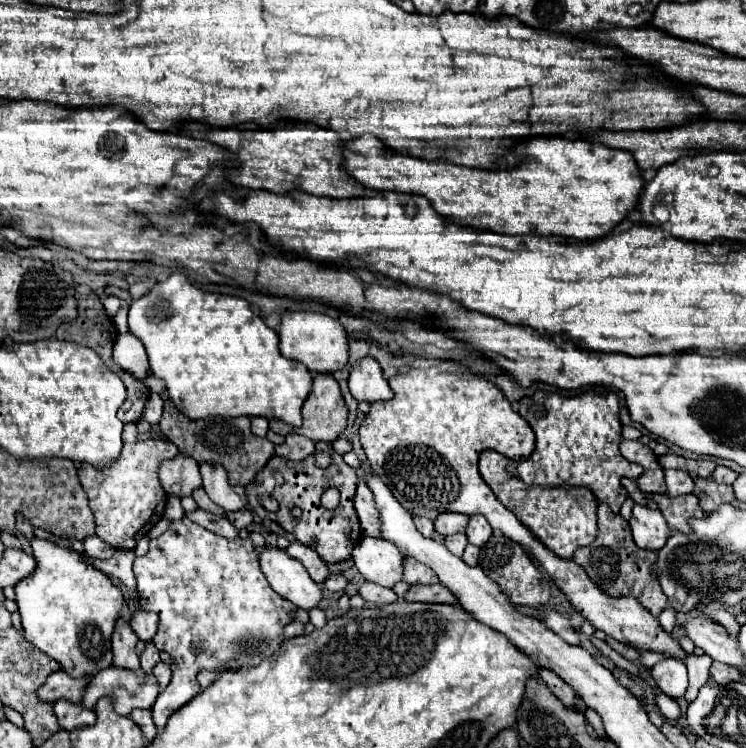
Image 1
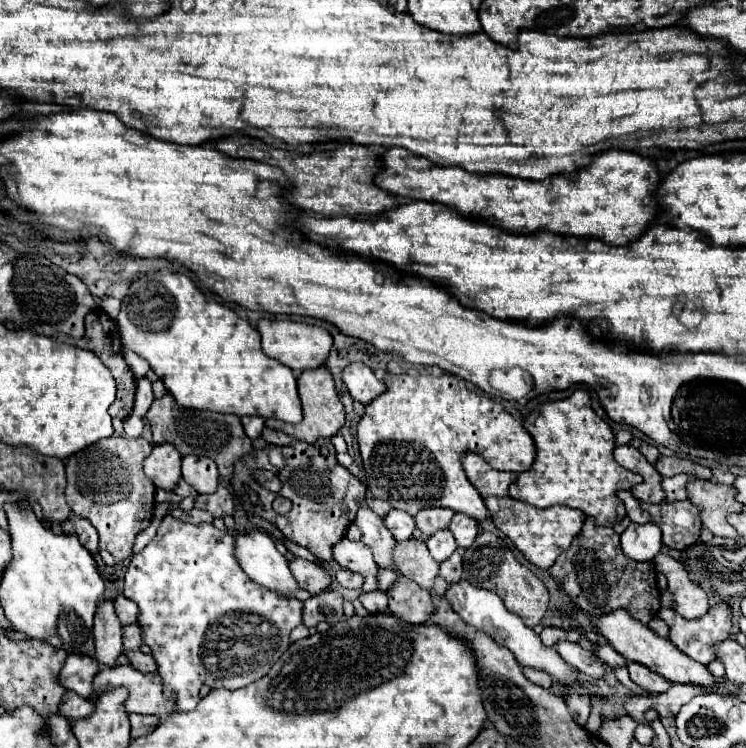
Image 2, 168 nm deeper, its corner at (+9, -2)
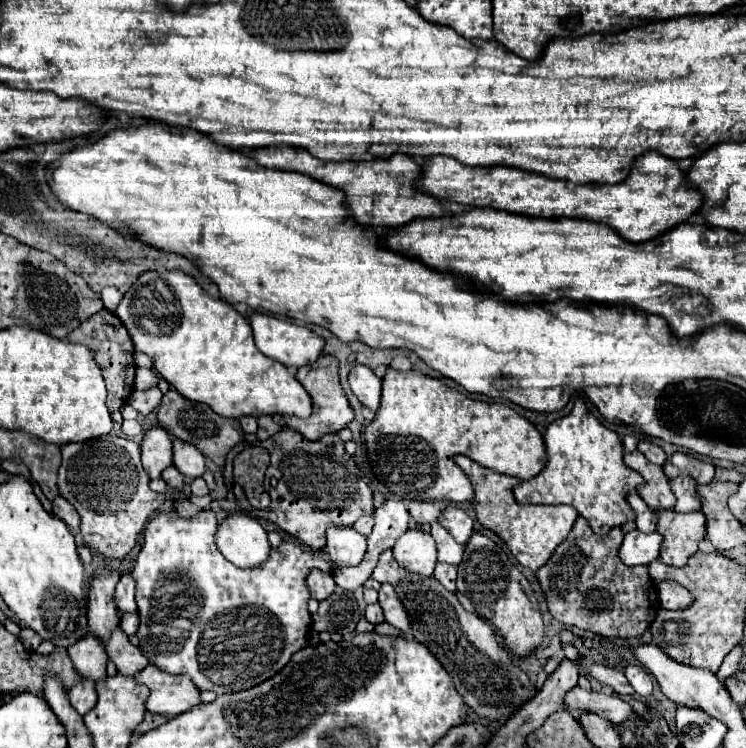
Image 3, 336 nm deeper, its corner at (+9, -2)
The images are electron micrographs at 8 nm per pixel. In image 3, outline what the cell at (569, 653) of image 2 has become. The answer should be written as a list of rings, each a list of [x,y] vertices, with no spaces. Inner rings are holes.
[[[588,663],[588,675],[590,675],[590,679],[594,679],[606,687],[612,687],[618,695],[634,695],[634,689],[630,689],[630,683],[626,681],[624,673],[620,673],[616,669],[610,669],[602,663]]]

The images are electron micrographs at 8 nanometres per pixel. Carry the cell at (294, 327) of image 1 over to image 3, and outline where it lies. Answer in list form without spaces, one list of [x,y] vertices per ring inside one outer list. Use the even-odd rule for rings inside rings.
[[[254,313],[250,317],[250,325],[254,331],[254,341],[256,347],[270,359],[280,361],[282,365],[286,365],[290,371],[300,369],[302,365],[312,365],[324,349],[324,339],[320,335],[316,335],[314,331],[310,331],[308,327],[300,327],[294,321],[288,318],[278,318],[272,315],[262,315],[262,313]]]

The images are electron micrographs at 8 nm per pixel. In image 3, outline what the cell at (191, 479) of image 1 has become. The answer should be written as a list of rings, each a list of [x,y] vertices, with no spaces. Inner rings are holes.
[[[152,427],[146,431],[142,441],[142,465],[150,479],[158,479],[166,467],[174,465],[172,439],[162,427]]]

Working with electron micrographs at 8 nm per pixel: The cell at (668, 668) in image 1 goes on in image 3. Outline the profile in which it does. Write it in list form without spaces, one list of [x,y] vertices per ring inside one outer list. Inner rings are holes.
[[[628,665],[626,671],[624,671],[624,675],[626,675],[626,679],[630,681],[630,685],[634,687],[636,695],[640,695],[640,697],[652,695],[654,677],[652,677],[642,665]]]

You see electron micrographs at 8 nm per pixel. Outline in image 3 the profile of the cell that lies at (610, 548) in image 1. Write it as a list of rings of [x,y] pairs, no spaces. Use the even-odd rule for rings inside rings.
[[[582,517],[576,519],[570,535],[558,545],[550,561],[536,571],[536,577],[542,583],[542,589],[548,601],[548,611],[552,613],[554,619],[558,619],[564,625],[574,625],[604,637],[624,637],[624,639],[638,639],[650,627],[650,623],[654,621],[660,609],[656,585],[652,585],[650,581],[648,565],[628,567],[622,563],[622,559],[618,557],[622,539],[624,539],[624,533],[620,531],[620,527],[614,527],[610,529],[608,535],[600,537],[590,529],[586,519]]]

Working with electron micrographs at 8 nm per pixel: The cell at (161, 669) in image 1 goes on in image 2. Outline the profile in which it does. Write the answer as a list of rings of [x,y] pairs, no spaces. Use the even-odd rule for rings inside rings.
[[[124,651],[124,655],[128,657],[130,665],[138,671],[144,671],[144,673],[152,673],[156,671],[156,663],[152,659],[152,655],[144,655],[142,651]]]

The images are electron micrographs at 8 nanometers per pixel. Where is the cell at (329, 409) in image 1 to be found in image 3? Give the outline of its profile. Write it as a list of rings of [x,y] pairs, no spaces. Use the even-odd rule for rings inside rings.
[[[324,355],[324,357],[318,357],[318,361],[314,365],[306,365],[306,367],[300,367],[298,373],[296,373],[296,379],[302,383],[302,387],[308,391],[308,395],[312,397],[312,415],[308,419],[296,419],[296,417],[286,417],[284,419],[284,425],[290,427],[290,429],[296,429],[298,433],[302,433],[306,439],[310,441],[316,441],[318,437],[326,435],[326,433],[336,433],[340,429],[344,429],[352,419],[354,419],[354,411],[346,399],[346,393],[344,389],[340,387],[340,381],[338,381],[338,361],[330,355]]]

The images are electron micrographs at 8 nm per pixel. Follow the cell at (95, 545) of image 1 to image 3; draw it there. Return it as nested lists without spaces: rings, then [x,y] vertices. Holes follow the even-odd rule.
[[[56,497],[56,499],[52,501],[52,507],[54,507],[56,517],[60,517],[60,519],[70,527],[70,529],[80,527],[80,515],[76,513],[76,509],[74,509],[66,499]]]

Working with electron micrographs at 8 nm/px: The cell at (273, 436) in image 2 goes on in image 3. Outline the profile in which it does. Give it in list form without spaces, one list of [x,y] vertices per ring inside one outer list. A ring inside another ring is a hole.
[[[264,415],[264,417],[258,417],[258,439],[264,441],[264,439],[270,439],[274,433],[278,433],[282,429],[280,423],[276,423],[272,417]]]

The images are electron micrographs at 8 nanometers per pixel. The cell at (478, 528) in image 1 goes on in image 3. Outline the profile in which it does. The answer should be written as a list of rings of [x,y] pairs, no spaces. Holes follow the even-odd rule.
[[[448,505],[442,511],[442,521],[438,517],[438,523],[442,523],[444,529],[450,531],[450,535],[458,541],[458,543],[466,543],[474,531],[474,521],[466,515],[466,511],[462,511],[456,505]]]

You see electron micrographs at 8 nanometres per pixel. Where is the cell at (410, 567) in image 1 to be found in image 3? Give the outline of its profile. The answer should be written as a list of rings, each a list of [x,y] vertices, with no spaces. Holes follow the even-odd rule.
[[[408,529],[394,545],[394,559],[408,571],[430,577],[436,565],[436,545],[428,531]]]

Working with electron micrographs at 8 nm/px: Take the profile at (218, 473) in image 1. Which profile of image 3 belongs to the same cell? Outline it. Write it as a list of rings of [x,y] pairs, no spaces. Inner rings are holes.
[[[174,439],[172,443],[174,443],[174,467],[184,477],[196,479],[208,471],[204,455],[198,449],[194,449],[194,445],[186,445],[184,441],[178,441],[178,439]]]

